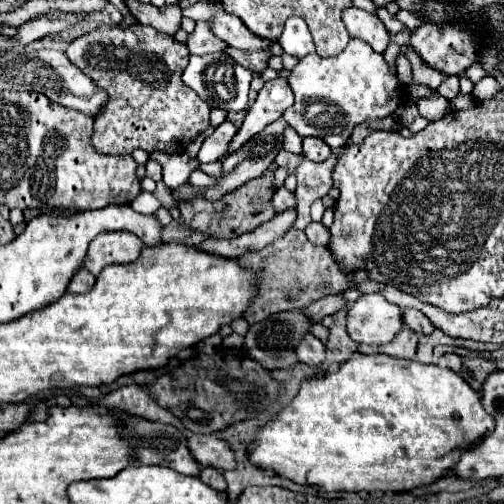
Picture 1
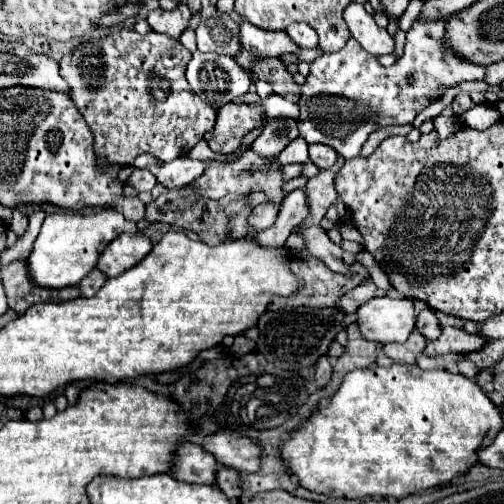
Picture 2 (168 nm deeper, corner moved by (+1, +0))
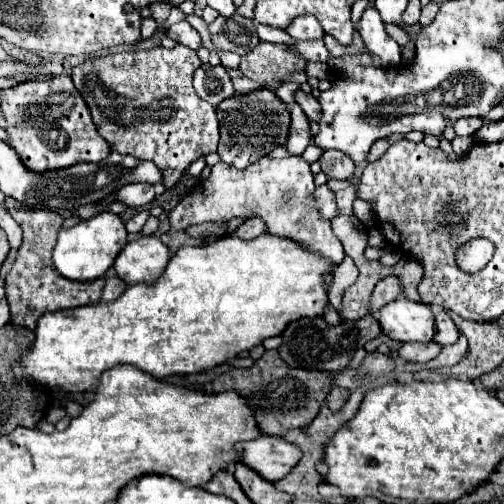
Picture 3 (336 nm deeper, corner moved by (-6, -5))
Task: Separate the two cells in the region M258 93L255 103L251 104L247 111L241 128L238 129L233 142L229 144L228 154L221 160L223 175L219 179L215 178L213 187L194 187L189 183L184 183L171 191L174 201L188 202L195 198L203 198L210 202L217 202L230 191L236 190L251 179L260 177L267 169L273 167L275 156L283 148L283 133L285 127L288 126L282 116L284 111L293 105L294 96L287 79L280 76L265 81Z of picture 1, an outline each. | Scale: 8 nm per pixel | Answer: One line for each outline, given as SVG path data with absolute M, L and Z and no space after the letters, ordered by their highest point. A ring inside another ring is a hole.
M278 76L265 81L258 93L255 103L251 104L247 111L241 128L229 144L228 154L237 151L270 123L282 118L284 111L294 102L293 92L285 77Z
M277 119L277 121L265 127L263 131L254 135L253 138L244 143L237 151L226 154L224 159L221 160L223 163L223 175L219 179L215 178L215 185L213 187L194 187L193 185L189 185L189 183L184 183L171 191L172 198L177 203L192 201L195 198L217 202L219 199L224 198L224 195L229 194L230 191L236 190L240 185L244 185L244 183L251 181L251 179L260 177L267 169L273 167L275 156L283 148L283 133L286 126L288 126L288 123L285 122L285 119Z

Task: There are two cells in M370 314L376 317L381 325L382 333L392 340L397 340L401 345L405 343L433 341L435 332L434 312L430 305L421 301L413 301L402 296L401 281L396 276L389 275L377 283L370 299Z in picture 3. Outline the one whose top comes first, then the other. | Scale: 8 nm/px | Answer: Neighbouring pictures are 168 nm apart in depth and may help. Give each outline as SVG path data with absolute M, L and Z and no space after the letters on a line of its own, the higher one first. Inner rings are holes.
M393 275L382 278L371 294L370 314L375 316L378 310L396 300L399 295L402 295L401 281Z
M399 295L377 311L376 320L382 333L401 345L405 343L433 341L435 332L434 312L430 305Z

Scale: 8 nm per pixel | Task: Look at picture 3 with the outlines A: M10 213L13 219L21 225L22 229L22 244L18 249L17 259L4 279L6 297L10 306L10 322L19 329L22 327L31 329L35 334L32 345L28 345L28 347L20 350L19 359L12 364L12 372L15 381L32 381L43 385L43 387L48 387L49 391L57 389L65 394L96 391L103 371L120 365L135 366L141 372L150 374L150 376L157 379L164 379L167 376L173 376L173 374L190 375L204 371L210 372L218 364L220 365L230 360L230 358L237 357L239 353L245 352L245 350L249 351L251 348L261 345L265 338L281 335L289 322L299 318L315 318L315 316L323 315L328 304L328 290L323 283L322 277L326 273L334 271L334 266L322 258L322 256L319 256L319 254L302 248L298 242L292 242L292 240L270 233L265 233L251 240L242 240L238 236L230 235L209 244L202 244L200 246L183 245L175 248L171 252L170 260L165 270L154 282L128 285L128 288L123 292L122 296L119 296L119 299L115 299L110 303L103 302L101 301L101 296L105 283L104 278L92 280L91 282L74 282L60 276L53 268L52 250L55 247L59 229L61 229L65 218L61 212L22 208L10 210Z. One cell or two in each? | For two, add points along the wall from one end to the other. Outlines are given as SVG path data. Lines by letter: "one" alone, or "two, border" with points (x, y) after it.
A: two, border (100, 301), (77, 307), (57, 309), (50, 312), (46, 311), (36, 320), (34, 330)

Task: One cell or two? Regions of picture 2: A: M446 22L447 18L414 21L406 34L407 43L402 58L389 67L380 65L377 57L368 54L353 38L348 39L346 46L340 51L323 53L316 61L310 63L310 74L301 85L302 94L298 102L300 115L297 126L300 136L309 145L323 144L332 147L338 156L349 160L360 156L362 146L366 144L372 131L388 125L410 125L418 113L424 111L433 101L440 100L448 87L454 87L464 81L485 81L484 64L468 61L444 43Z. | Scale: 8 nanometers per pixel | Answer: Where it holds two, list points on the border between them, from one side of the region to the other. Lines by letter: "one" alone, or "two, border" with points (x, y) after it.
A: one

